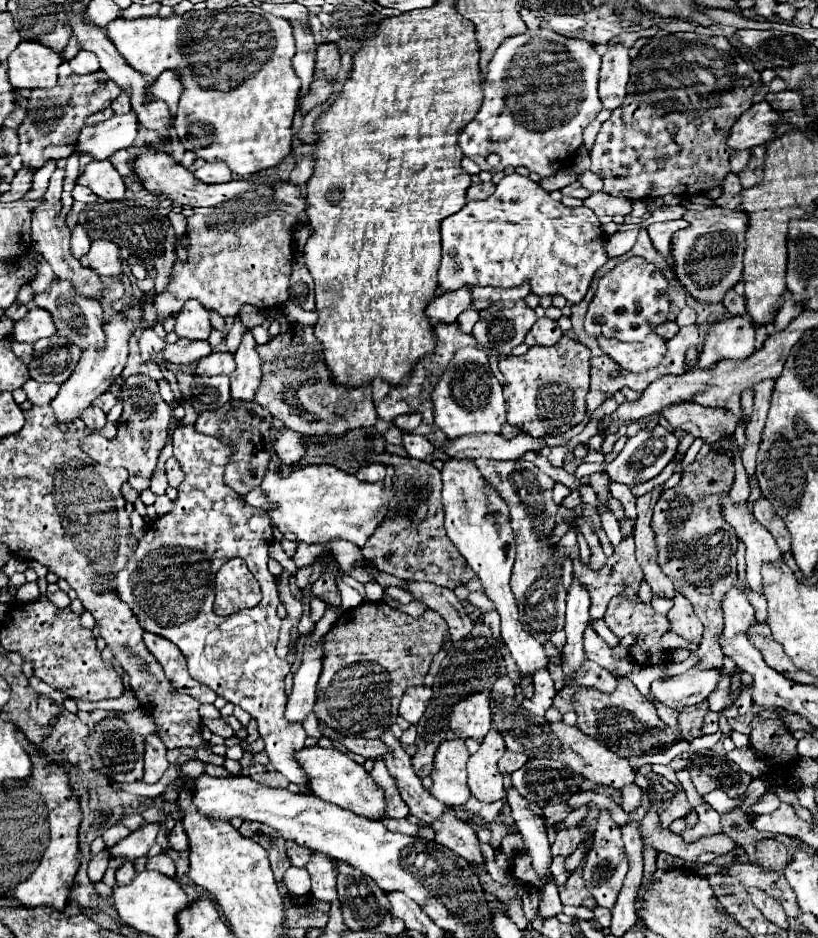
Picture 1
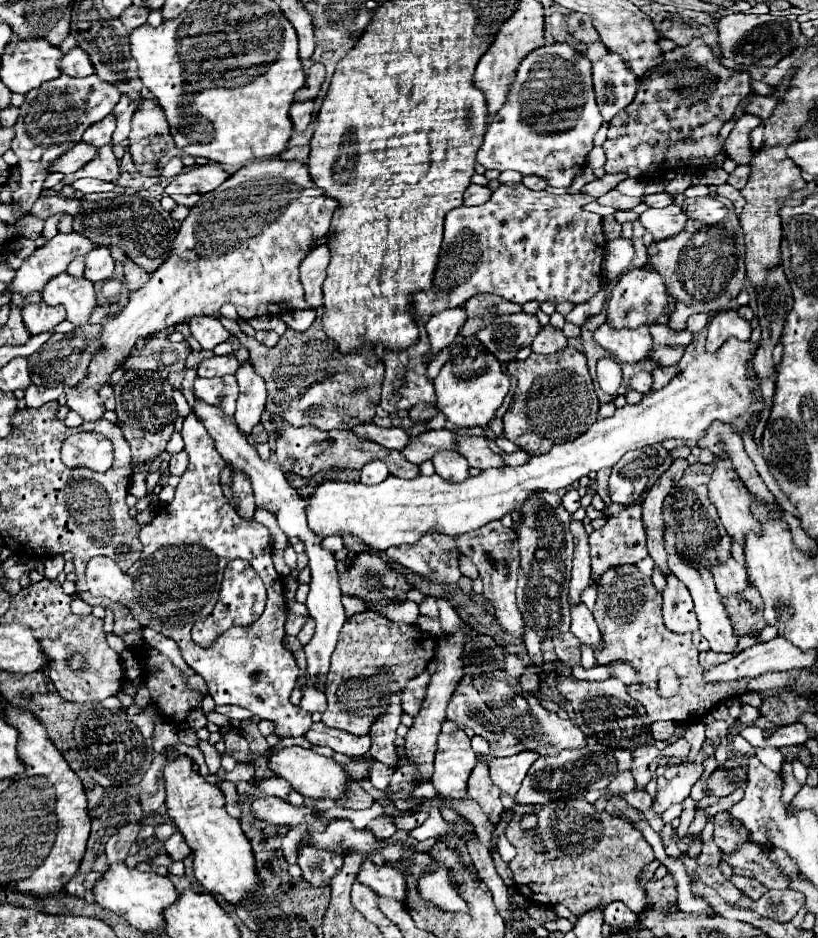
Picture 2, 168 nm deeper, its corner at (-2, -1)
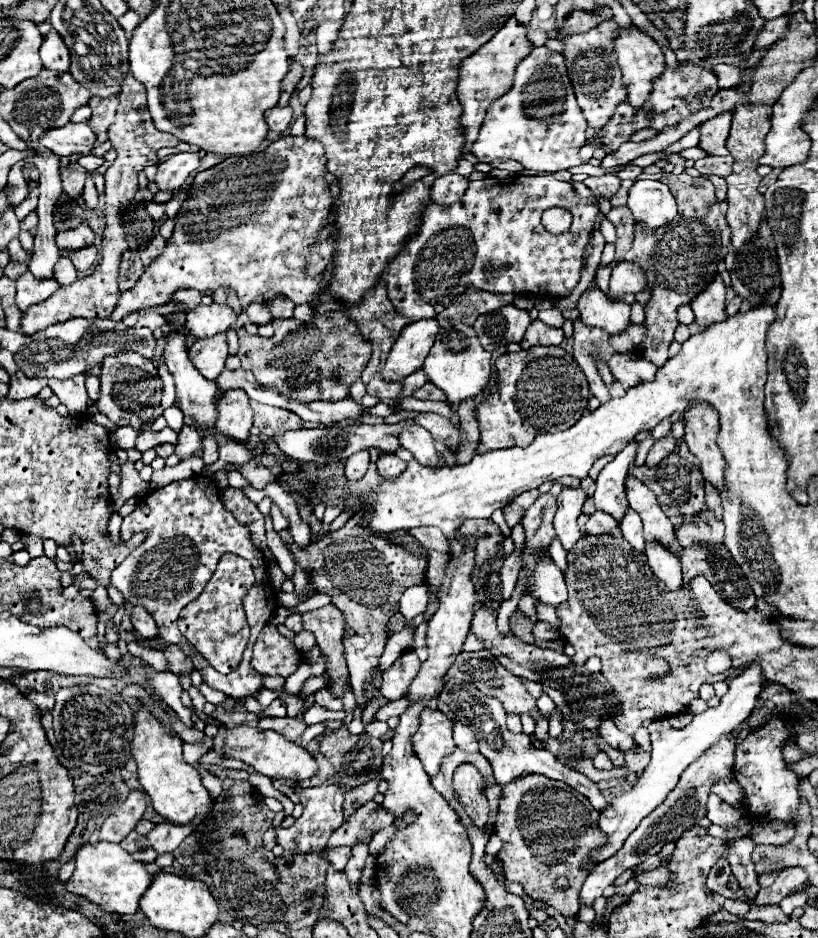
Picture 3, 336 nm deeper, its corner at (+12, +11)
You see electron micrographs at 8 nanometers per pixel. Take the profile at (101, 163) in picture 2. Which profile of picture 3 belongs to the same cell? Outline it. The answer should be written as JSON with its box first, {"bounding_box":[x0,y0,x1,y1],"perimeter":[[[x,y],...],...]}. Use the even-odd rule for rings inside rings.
{"bounding_box":[40,122,96,156],"perimeter":[[[68,122],[64,128],[52,128],[52,132],[44,132],[40,136],[40,146],[56,152],[58,156],[70,156],[72,152],[90,154],[96,136],[88,124]]]}

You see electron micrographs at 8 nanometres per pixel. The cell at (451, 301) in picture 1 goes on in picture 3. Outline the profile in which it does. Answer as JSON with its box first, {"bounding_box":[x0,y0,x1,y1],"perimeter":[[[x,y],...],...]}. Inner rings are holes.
{"bounding_box":[382,320,440,382],"perimeter":[[[418,320],[408,324],[388,354],[388,360],[382,368],[382,380],[402,382],[406,376],[420,370],[438,330],[440,326],[436,320]]]}

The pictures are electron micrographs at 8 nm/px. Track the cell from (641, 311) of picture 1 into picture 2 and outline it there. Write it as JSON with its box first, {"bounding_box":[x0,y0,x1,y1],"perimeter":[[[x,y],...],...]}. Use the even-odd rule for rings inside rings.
{"bounding_box":[606,268,668,330],"perimeter":[[[632,268],[618,278],[618,282],[614,284],[608,296],[606,322],[618,330],[622,328],[634,330],[644,324],[654,324],[666,306],[668,306],[668,290],[662,276],[650,268]]]}

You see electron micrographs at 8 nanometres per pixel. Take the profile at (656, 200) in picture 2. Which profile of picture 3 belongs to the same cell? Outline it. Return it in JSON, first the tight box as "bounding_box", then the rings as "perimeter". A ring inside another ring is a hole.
{"bounding_box":[614,164,642,180],"perimeter":[[[624,164],[624,166],[618,166],[616,168],[616,172],[614,172],[620,180],[636,180],[640,174],[642,174],[642,168],[638,168],[638,166],[634,166],[634,164]]]}

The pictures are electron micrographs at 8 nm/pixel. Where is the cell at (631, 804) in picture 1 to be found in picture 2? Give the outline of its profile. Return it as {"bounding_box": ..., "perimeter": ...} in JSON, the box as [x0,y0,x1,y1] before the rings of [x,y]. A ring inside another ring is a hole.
{"bounding_box":[608,772,636,794],"perimeter":[[[622,772],[616,780],[612,780],[610,782],[610,786],[608,786],[610,790],[618,790],[618,792],[624,792],[624,794],[628,794],[628,792],[632,792],[632,790],[636,790],[636,782],[634,782],[634,778],[632,778],[632,772]]]}

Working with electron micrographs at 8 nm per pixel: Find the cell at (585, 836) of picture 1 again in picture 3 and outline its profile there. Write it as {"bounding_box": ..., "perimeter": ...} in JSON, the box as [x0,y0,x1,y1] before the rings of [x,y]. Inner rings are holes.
{"bounding_box":[494,776,604,917],"perimeter":[[[518,776],[516,780],[508,782],[502,788],[502,800],[500,800],[500,812],[498,812],[498,820],[494,826],[498,838],[504,842],[502,850],[498,852],[498,860],[504,866],[504,876],[510,882],[520,882],[524,892],[532,898],[532,900],[542,900],[548,902],[550,906],[554,906],[556,910],[560,910],[565,917],[575,917],[579,911],[579,893],[584,878],[588,876],[588,872],[584,872],[580,866],[588,860],[590,852],[600,848],[604,844],[604,834],[598,828],[598,810],[592,808],[592,804],[588,804],[588,800],[584,800],[584,796],[580,796],[578,792],[572,792],[572,788],[564,782],[558,780],[550,780],[546,776]],[[558,876],[566,876],[570,880],[570,888],[568,890],[556,890],[552,884]]]}

